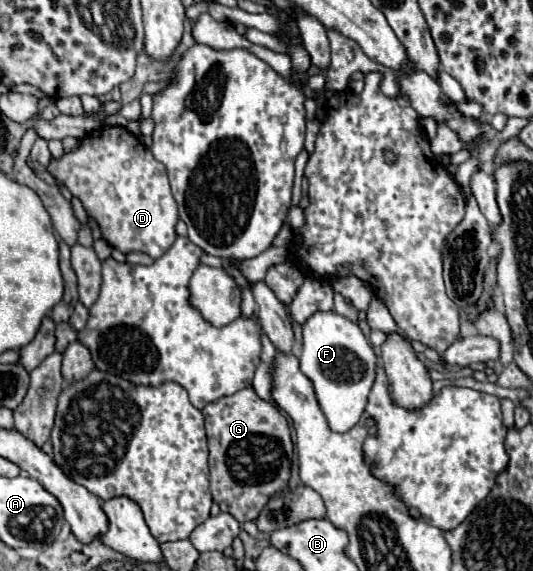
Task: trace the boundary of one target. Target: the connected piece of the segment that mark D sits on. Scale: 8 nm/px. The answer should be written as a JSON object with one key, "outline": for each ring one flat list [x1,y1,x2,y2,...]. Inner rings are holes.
{"outline":[[107,125,103,129,97,129,97,131,89,133,89,137,79,141,77,149,65,151,65,155,59,157,59,159,53,157,51,163,47,165,47,171,59,183,63,183,71,191,73,197,77,197,83,203,87,215,99,225,99,231,101,231,103,239,111,247,119,249,121,253,127,255,131,251,141,251,141,253,147,253,153,259,159,259,163,253,167,253,167,249,177,239,175,225,177,225,179,217,177,217,175,199,173,199,171,189,169,189,167,169,125,127]]}

